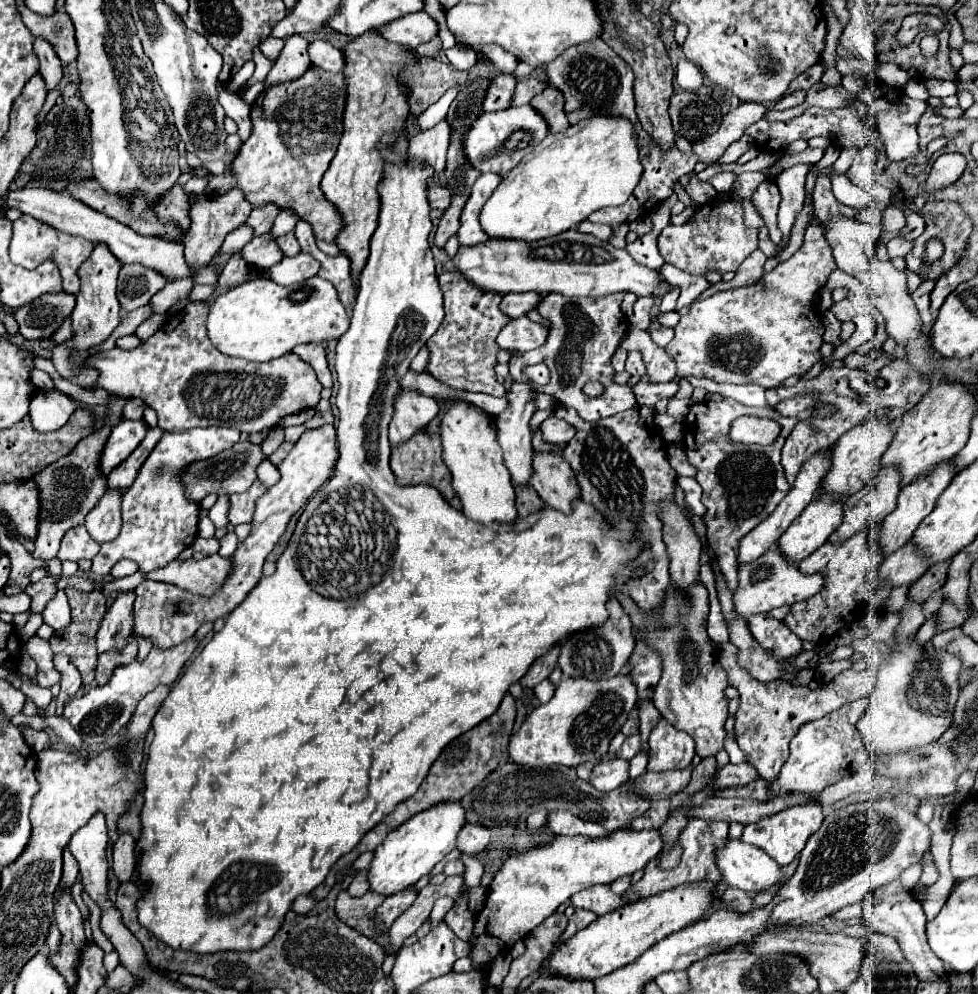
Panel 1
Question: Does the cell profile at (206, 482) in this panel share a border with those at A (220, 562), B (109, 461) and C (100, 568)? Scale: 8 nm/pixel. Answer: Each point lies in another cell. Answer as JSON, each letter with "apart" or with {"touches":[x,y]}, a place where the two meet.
{"A":"apart","B":"apart","C":{"touches":[203,460]}}

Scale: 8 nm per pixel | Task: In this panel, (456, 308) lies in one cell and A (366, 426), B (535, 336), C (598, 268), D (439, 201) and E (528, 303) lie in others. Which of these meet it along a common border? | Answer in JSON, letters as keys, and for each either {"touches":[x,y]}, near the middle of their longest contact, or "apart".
{"A":{"touches":[443,310]},"B":{"touches":[499,332]},"C":{"touches":[478,286]},"D":"apart","E":{"touches":[502,310]}}

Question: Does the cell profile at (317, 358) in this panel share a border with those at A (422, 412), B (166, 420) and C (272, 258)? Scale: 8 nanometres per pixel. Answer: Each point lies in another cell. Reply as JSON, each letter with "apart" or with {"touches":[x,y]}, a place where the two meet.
{"A":"apart","B":{"touches":[312,367]},"C":"apart"}

